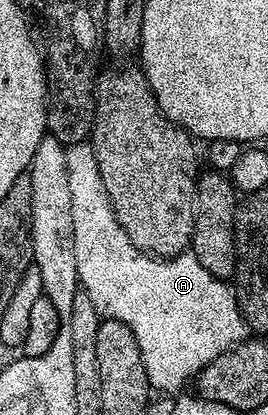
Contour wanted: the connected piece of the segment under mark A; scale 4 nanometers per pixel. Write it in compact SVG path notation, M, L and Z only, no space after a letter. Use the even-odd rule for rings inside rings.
M89 142L82 144L72 144L67 148L67 157L65 158L65 170L69 170L69 206L73 210L73 250L77 258L77 274L82 291L89 294L89 298L93 302L93 306L98 310L100 317L108 320L116 320L117 322L125 322L125 326L129 326L129 330L135 332L137 338L137 346L141 350L141 358L145 362L147 371L152 381L159 380L175 380L179 376L182 368L191 368L198 370L205 367L209 362L213 362L213 358L217 358L221 354L225 354L231 348L235 348L238 344L242 344L248 339L249 329L243 320L243 315L239 309L239 302L235 298L232 285L226 279L209 274L209 270L205 270L205 266L201 266L201 262L197 262L194 254L184 254L182 256L172 256L170 258L156 258L140 252L137 246L133 246L133 242L125 234L125 230L117 222L115 211L111 209L109 202L109 194L105 194L105 182L101 182L101 174L95 165L95 155L93 154L93 146ZM155 316L163 316L163 325L159 328L159 349L155 349L151 345L151 336L147 333L147 327L154 322Z

